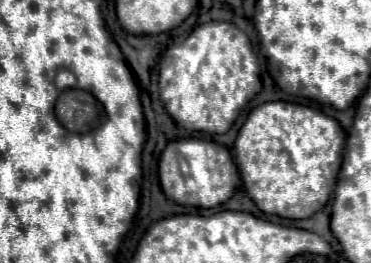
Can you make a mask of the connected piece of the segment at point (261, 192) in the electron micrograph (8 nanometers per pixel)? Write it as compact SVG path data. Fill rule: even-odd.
M273 101L255 107L245 125L241 127L235 139L235 161L243 179L243 185L249 197L263 213L287 217L287 219L305 219L321 211L331 197L331 191L341 169L341 153L345 143L345 129L333 119L305 105Z

